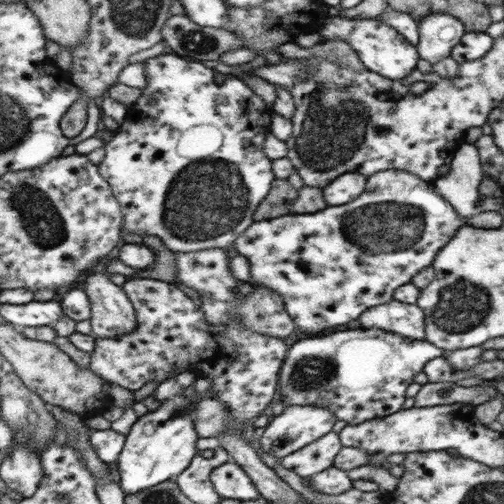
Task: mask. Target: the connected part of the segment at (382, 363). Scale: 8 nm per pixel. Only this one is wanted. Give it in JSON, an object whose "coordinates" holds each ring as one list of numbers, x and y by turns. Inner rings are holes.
{"coordinates":[[342,330,326,336,308,336,294,342,287,350,281,364,277,386,286,406,320,406,330,410,338,421,355,426,364,422,391,416,404,406,406,388,414,382,414,376,422,372,426,362,445,352,424,340,404,338,385,330]]}

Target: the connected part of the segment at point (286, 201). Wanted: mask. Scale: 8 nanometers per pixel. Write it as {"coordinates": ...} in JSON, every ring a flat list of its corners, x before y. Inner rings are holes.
{"coordinates":[[275,179,268,195,254,212,253,220,259,222,263,219,279,218,291,213,292,204,296,201,297,196,297,191,286,179]]}

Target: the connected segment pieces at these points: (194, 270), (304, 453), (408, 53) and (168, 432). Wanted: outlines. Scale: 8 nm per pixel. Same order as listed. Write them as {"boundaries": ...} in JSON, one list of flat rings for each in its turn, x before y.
{"boundaries":[[[208,248,208,250,198,250,198,252,172,253,176,255,176,263,178,263,178,277,174,284,182,283,195,289,200,296,212,297,228,303,232,301,232,297,234,297,233,292,237,290,237,285,243,284,229,272,230,266,228,262,230,262,230,257,226,255,225,249]],[[330,431,317,441,285,456,280,462,300,478,306,478,332,467,335,456,342,447,338,434]],[[328,17,320,22,317,32,322,38,333,38,350,44,366,69,392,80,402,79,416,69,419,59,417,47,412,46,394,27,378,19,348,19]],[[185,390,170,400,162,401,158,410,148,411,138,418,125,435,123,449,116,459,120,474,118,484,125,494,136,494,161,482,175,480,188,468,196,453,196,441,200,439,193,426,195,403,198,403,198,399,199,395,194,396]]]}

